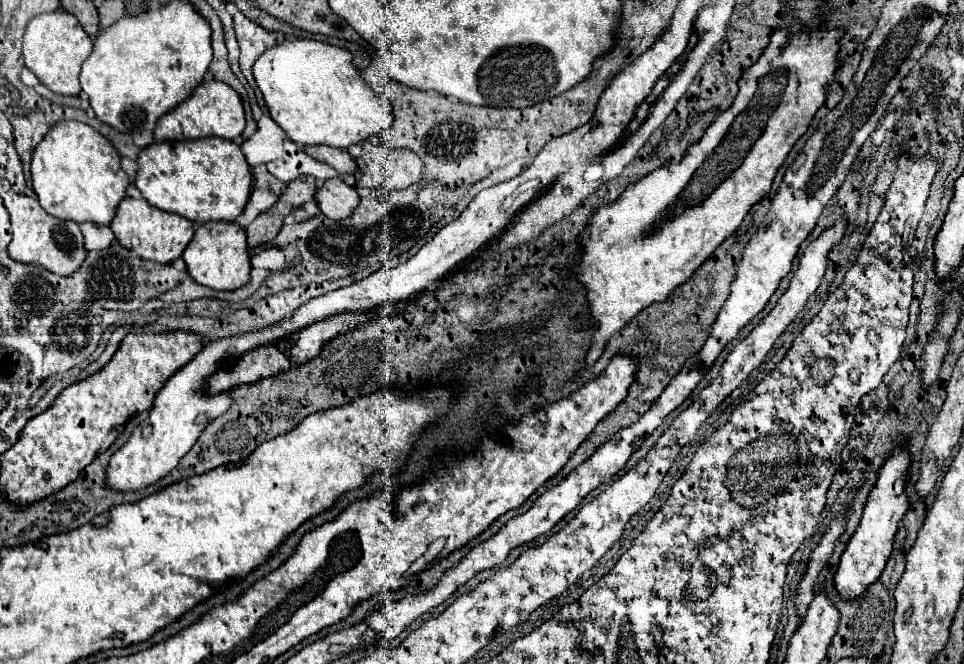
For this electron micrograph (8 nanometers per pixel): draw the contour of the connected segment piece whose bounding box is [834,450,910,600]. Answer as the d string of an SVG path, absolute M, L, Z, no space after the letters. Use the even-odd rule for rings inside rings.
M896 450L890 460L884 462L884 466L880 468L880 476L876 486L872 488L866 506L864 506L864 514L860 520L858 530L854 532L854 536L850 538L838 570L834 574L834 588L838 590L842 600L854 600L858 596L862 596L866 592L866 588L876 582L888 562L888 556L892 552L892 542L894 542L894 534L898 530L900 518L906 514L906 510L910 508L908 504L908 496L906 494L896 494L894 492L894 482L898 478L904 478L904 466L908 466L908 454L900 454L900 450Z

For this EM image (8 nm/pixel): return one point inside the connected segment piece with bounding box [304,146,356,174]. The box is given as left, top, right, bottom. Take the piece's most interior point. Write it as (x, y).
(340, 159)

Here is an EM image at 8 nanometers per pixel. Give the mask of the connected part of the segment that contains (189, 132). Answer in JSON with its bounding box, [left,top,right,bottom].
[154,80,246,142]

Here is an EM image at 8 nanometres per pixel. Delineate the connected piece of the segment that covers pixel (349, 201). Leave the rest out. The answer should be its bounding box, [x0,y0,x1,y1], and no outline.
[316,178,360,220]

